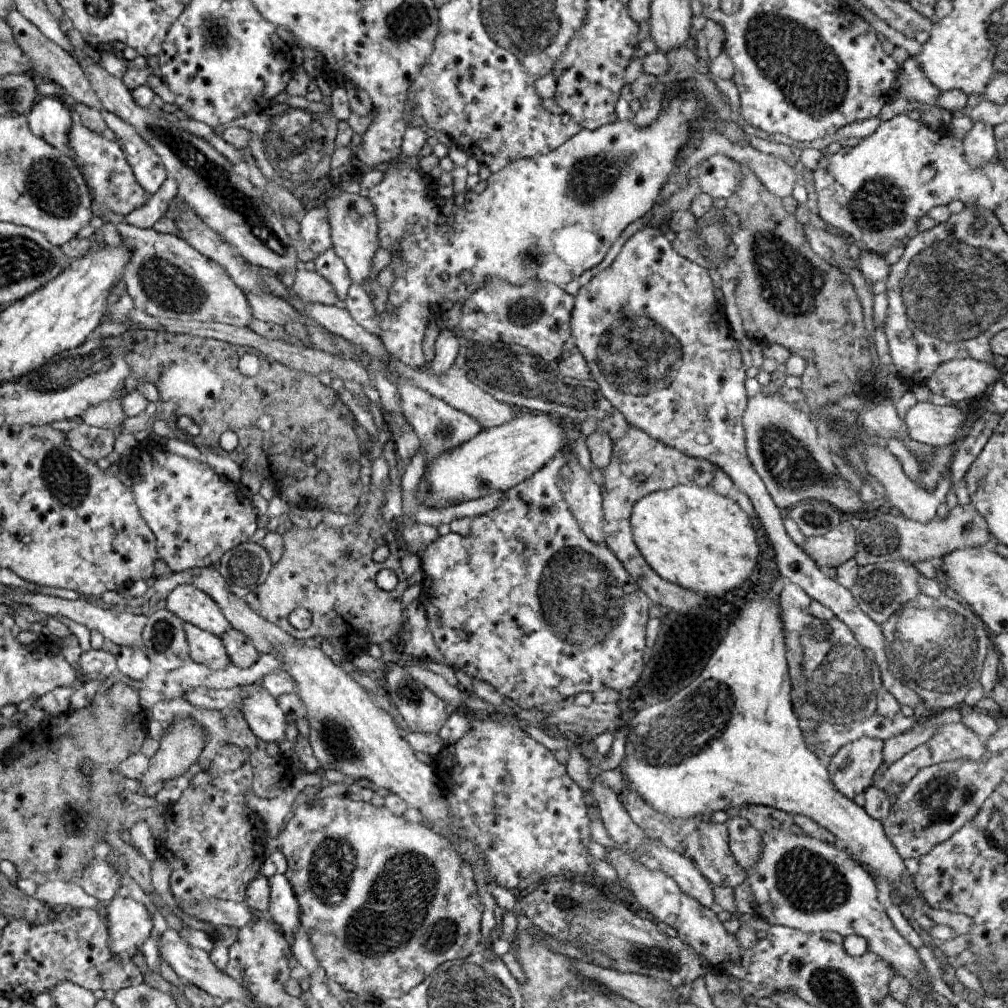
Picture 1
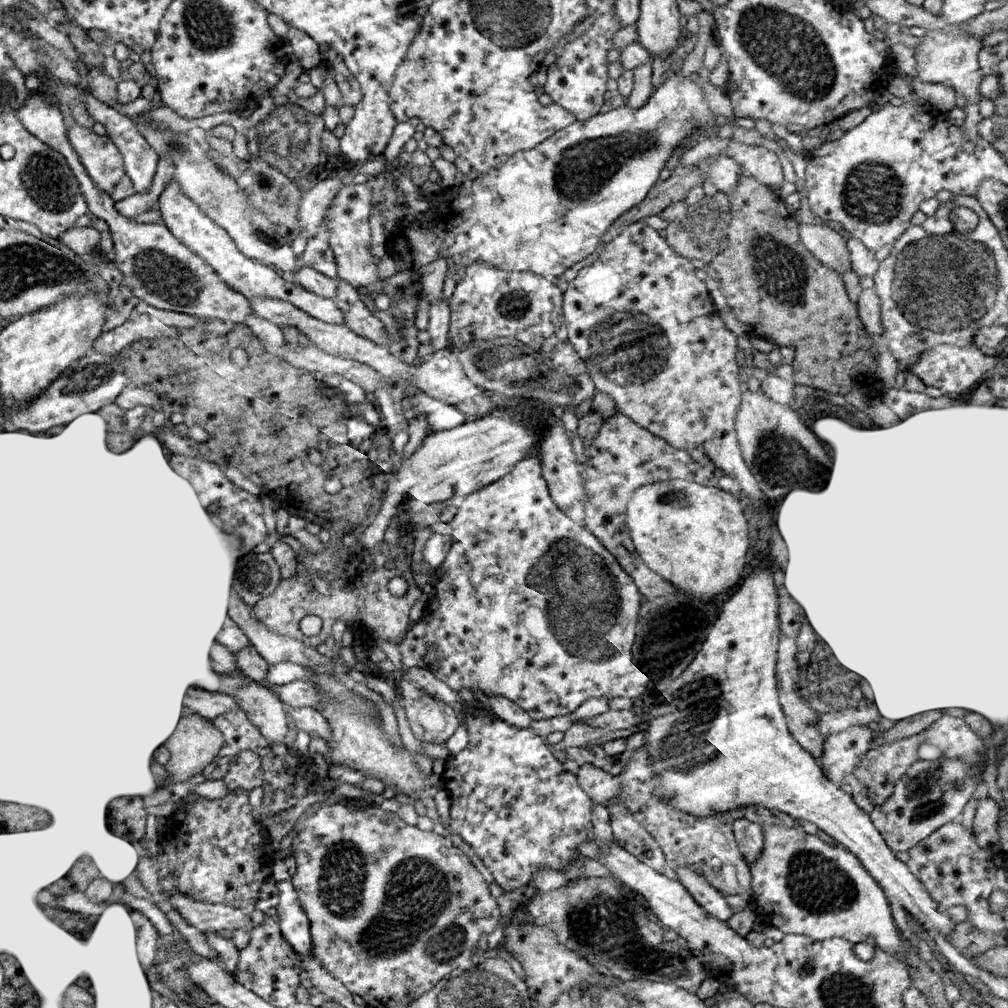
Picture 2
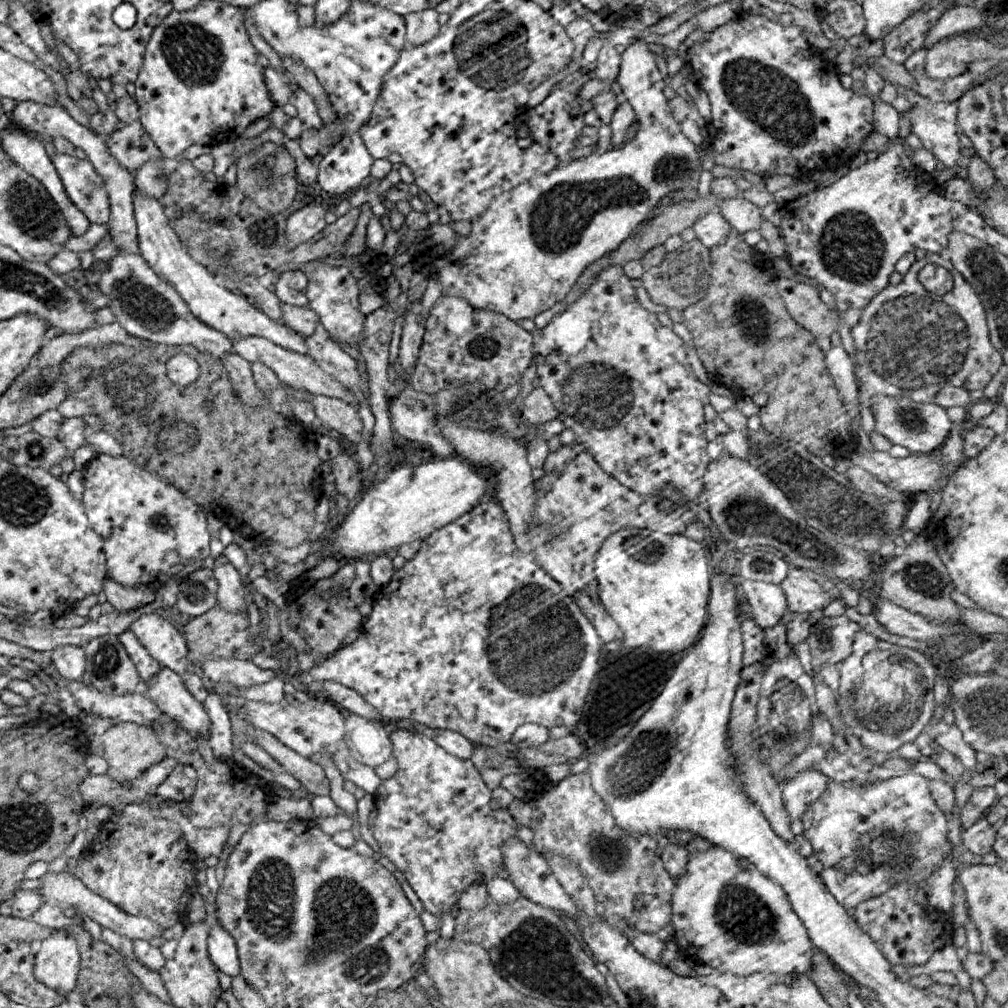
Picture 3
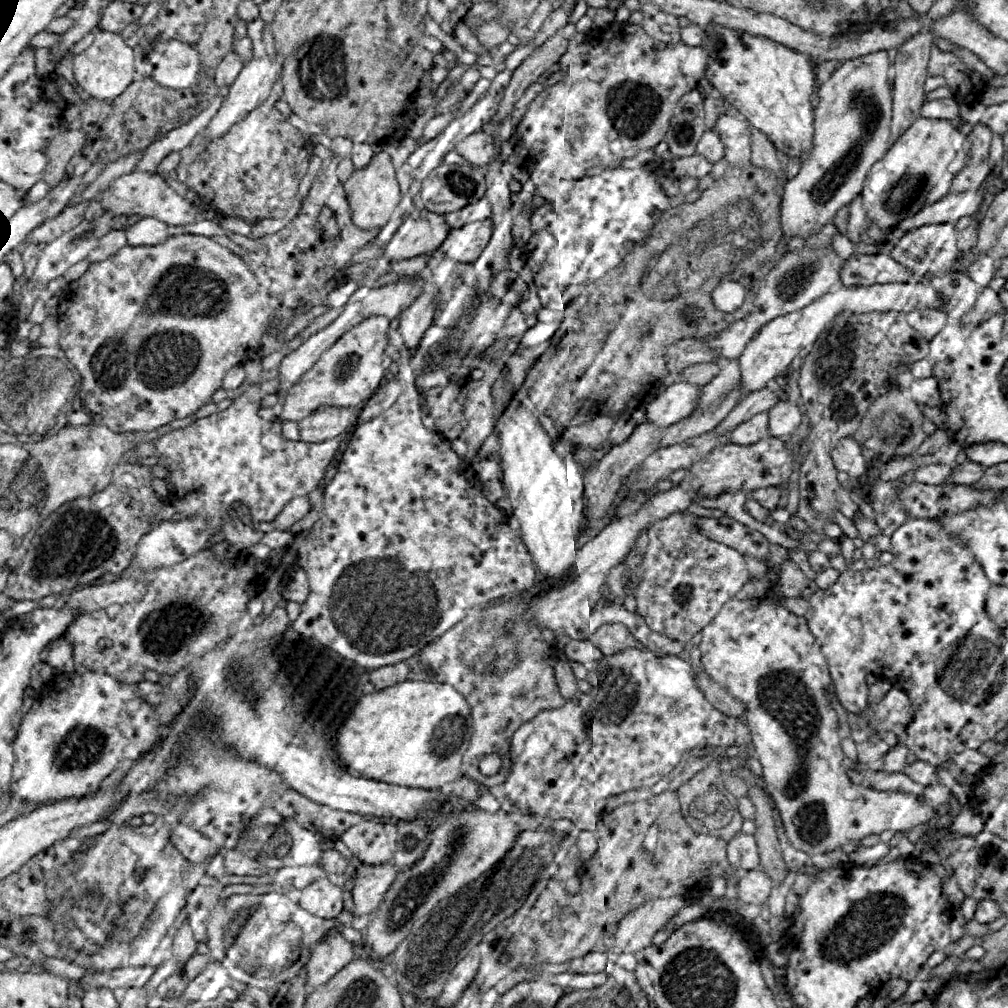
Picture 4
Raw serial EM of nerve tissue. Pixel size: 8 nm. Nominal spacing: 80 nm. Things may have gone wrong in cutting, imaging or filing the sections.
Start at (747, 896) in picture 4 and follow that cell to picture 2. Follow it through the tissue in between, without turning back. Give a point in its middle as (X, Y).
(764, 165)

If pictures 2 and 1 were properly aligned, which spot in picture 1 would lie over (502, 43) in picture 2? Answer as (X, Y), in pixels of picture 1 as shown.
(512, 51)

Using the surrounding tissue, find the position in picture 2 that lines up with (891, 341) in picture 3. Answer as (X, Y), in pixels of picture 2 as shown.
(919, 283)

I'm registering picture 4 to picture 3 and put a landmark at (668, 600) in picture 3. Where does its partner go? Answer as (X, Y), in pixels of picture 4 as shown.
(397, 745)

